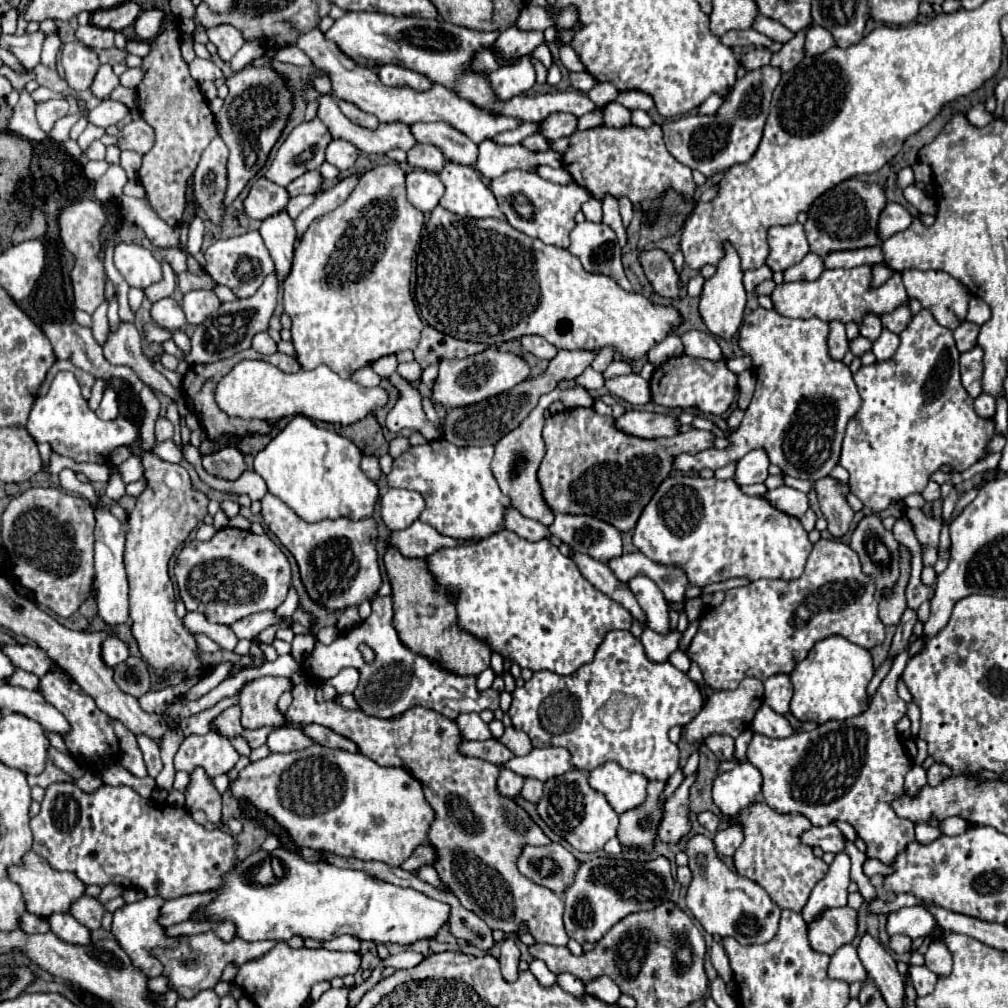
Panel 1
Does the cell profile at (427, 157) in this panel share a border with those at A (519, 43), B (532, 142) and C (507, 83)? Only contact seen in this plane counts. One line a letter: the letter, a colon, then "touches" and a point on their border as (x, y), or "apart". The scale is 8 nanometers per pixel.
A: apart
B: apart
C: apart

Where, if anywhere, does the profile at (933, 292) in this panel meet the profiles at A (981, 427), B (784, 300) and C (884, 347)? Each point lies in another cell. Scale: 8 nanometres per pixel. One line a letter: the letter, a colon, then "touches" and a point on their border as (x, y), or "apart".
A: touches (936, 319)
B: touches (904, 286)
C: apart

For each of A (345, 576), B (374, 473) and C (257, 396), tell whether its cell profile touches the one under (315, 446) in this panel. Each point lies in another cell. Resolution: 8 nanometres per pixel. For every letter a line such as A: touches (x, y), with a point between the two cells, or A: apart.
A: touches (314, 521)
B: touches (365, 473)
C: touches (306, 417)

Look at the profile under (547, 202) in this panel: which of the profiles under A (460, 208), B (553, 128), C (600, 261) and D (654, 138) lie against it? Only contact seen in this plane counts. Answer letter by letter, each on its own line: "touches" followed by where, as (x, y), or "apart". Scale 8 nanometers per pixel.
A: touches (497, 202)
B: apart
C: touches (569, 236)
D: touches (583, 186)

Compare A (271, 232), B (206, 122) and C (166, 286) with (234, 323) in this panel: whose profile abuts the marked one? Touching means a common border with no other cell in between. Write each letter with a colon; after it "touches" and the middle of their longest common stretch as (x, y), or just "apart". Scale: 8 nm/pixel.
A: touches (277, 277)
B: apart
C: apart

